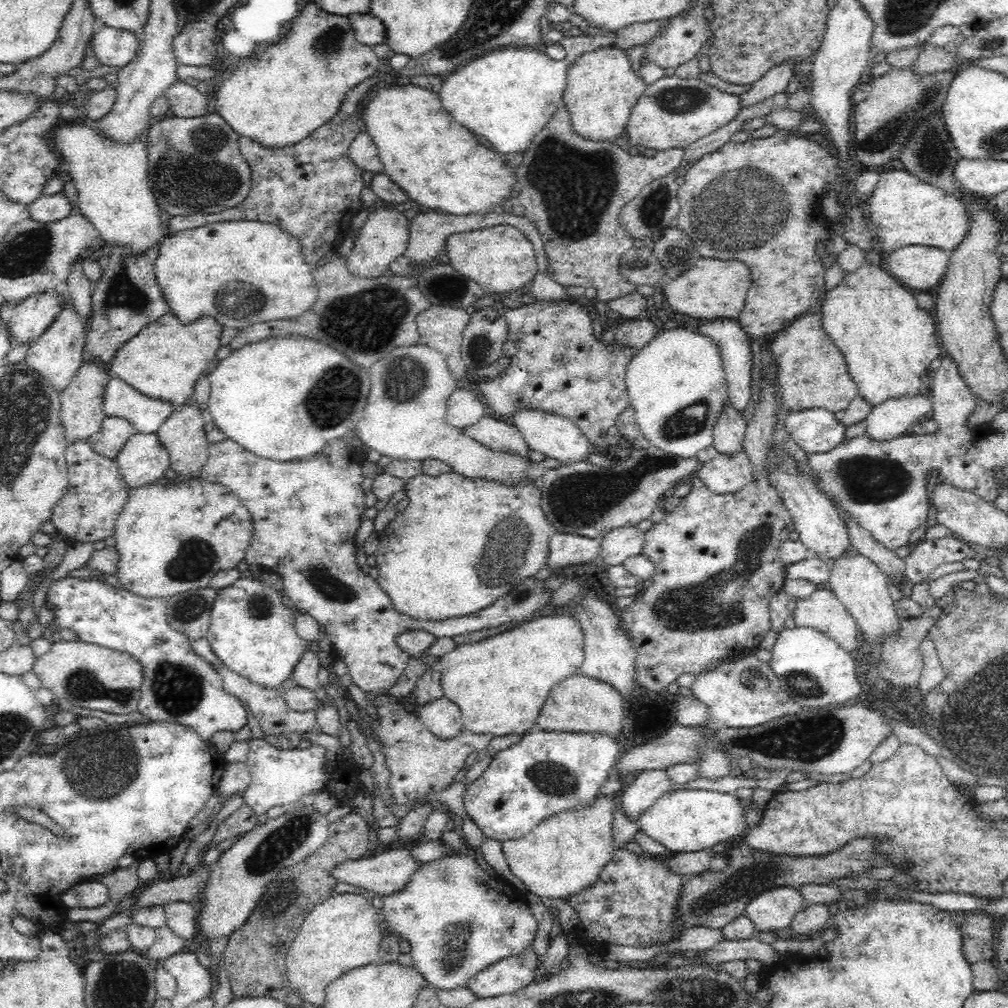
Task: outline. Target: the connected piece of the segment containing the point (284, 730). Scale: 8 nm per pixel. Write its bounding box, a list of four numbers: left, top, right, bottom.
[214,665,316,735]

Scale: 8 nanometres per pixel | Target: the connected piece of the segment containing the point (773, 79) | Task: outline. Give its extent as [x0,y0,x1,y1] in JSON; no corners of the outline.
[738,63,794,110]

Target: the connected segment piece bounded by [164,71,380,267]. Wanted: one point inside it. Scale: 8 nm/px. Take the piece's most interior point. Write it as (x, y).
(311, 189)

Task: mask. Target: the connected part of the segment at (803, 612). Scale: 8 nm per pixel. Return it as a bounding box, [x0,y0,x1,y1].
[792,589,856,653]

